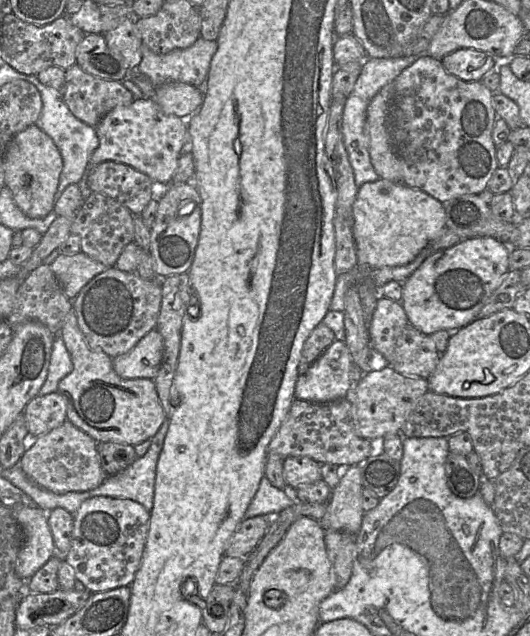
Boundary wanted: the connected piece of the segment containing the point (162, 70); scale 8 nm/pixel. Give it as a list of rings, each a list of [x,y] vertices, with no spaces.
[[[199,37],[191,46],[184,49],[176,49],[166,54],[158,54],[150,50],[142,43],[142,59],[137,67],[130,70],[137,70],[139,75],[133,82],[140,88],[144,97],[152,98],[155,89],[168,81],[190,84],[199,88],[203,87],[207,78],[209,66],[213,55],[217,50],[217,41],[205,40]]]

